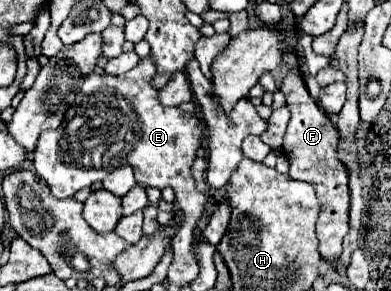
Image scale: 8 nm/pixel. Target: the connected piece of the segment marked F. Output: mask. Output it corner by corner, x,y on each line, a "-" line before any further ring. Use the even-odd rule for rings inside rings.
290,70
280,86
280,92
286,96
286,106
292,112
288,122
288,130
284,136
282,150
290,162
290,178
310,182
320,200
320,216
316,222
318,234
318,250
322,258
332,260
332,256
340,256
343,250
344,228
348,224
348,210
350,210
350,186
348,186
348,168
338,160
338,144
340,132
328,118
328,114
314,102
308,94
304,78

